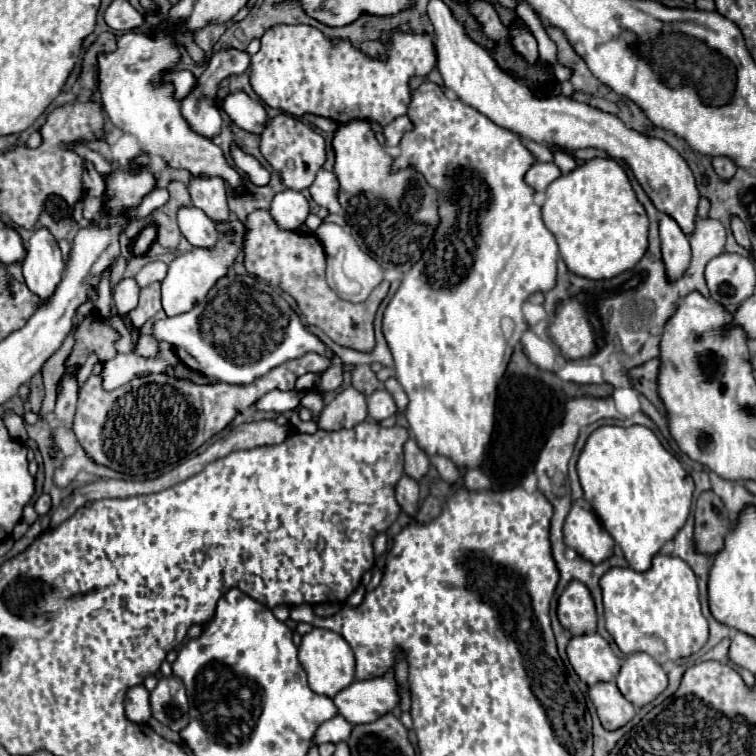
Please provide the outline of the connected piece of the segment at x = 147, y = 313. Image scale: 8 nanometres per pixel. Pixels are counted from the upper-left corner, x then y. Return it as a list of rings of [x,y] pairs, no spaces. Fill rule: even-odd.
[[[153,282],[151,286],[141,288],[139,306],[133,312],[129,312],[129,320],[133,322],[133,326],[141,328],[159,310],[161,310],[161,284],[159,282]]]

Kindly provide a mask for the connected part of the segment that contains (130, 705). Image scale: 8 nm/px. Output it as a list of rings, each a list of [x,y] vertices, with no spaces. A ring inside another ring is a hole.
[[[143,684],[129,688],[129,692],[125,694],[125,714],[133,722],[147,722],[151,718],[149,692]]]

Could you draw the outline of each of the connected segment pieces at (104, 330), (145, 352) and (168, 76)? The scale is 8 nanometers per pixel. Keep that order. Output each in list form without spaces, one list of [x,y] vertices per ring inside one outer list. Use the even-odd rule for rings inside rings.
[[[75,316],[81,324],[79,324],[79,330],[77,330],[77,344],[75,344],[75,350],[71,352],[69,360],[65,362],[65,366],[81,366],[89,352],[97,352],[99,360],[105,362],[105,360],[111,360],[115,358],[117,350],[113,346],[113,342],[119,338],[119,334],[107,324],[107,322],[101,322],[97,316]]]
[[[139,334],[137,340],[135,340],[135,344],[133,344],[133,352],[137,356],[145,356],[145,358],[155,356],[157,348],[159,348],[159,342],[153,336],[147,336],[147,334]]]
[[[179,68],[163,72],[161,82],[173,86],[173,98],[175,100],[183,100],[197,86],[197,78],[189,70],[179,70]]]

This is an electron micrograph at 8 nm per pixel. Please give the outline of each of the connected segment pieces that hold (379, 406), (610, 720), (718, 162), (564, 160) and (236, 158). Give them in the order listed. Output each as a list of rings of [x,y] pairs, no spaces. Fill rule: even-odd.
[[[387,390],[373,392],[367,398],[367,406],[369,406],[369,418],[373,418],[373,420],[385,420],[385,418],[397,414],[397,406]]]
[[[601,682],[589,688],[589,696],[597,708],[605,730],[617,730],[635,716],[635,706],[625,700],[615,682]]]
[[[717,156],[713,158],[713,168],[717,172],[717,176],[723,180],[723,182],[729,182],[737,170],[737,166],[733,164],[733,160],[725,158],[725,156]]]
[[[564,150],[555,152],[553,161],[559,167],[562,174],[567,174],[577,167],[577,163],[573,156]]]
[[[231,144],[231,160],[233,160],[233,166],[245,176],[245,180],[249,184],[253,184],[253,186],[269,184],[271,174],[259,164],[259,160],[255,156],[241,152],[241,148],[237,148],[237,144]]]

